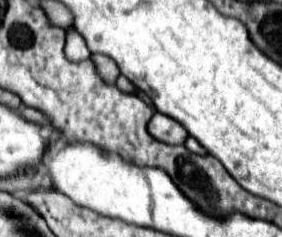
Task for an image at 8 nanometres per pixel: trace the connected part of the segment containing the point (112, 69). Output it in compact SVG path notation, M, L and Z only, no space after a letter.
M91 55L91 61L97 67L97 73L99 73L101 79L105 79L107 83L115 83L117 81L119 67L111 59L107 59L105 55Z

